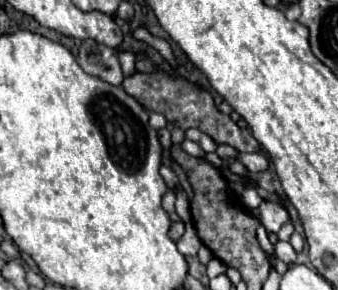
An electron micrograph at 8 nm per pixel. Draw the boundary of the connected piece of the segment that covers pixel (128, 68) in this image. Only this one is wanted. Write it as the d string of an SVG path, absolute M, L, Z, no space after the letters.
M118 50L118 58L124 76L130 76L135 72L135 56L131 52Z

